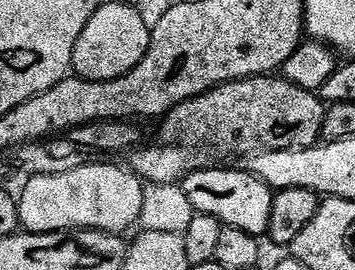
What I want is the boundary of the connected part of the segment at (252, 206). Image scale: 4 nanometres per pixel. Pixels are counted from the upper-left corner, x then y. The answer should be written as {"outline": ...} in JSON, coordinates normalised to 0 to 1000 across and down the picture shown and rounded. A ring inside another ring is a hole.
{"outline":[[[589,611],[530,644],[513,667],[513,689],[555,796],[589,796],[634,841],[682,848],[682,863],[724,878],[752,874],[772,711],[707,633],[651,633],[642,611]]]}

